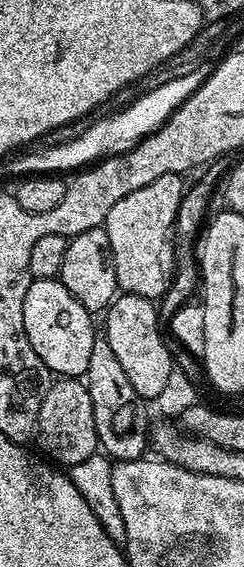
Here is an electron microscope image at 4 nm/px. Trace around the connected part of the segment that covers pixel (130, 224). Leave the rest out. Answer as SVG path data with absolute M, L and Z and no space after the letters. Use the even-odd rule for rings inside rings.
M181 173L160 175L148 187L124 195L112 211L108 211L105 229L112 242L112 259L116 259L116 279L122 293L160 299L174 276L174 224L180 199L186 193L187 182Z

